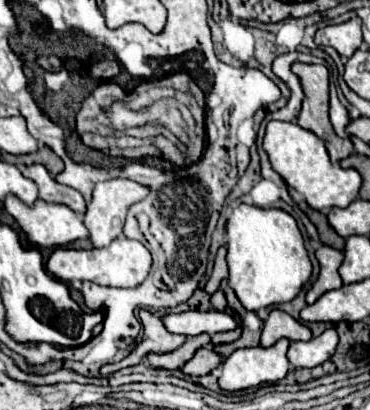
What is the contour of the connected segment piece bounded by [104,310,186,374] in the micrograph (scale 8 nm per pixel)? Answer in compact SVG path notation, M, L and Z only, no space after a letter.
M140 310L140 322L144 326L142 340L136 344L136 348L122 362L104 366L104 374L112 374L112 372L126 368L126 366L134 366L134 364L142 362L148 352L156 352L156 354L172 352L186 340L186 336L182 336L182 334L168 332L166 326L162 324L162 320L156 318L154 314L150 314L148 310Z

